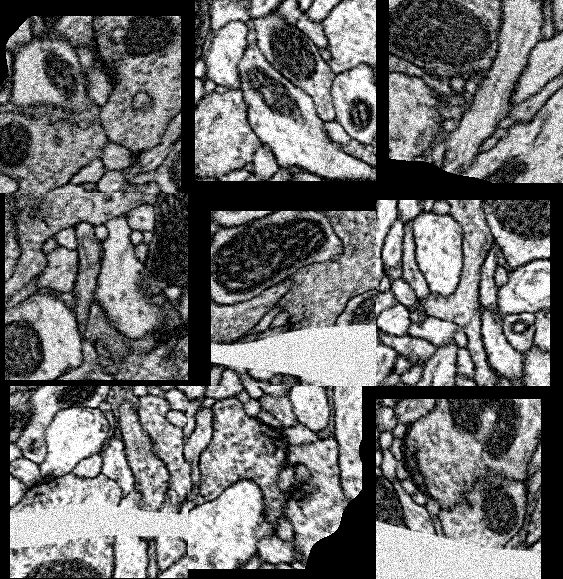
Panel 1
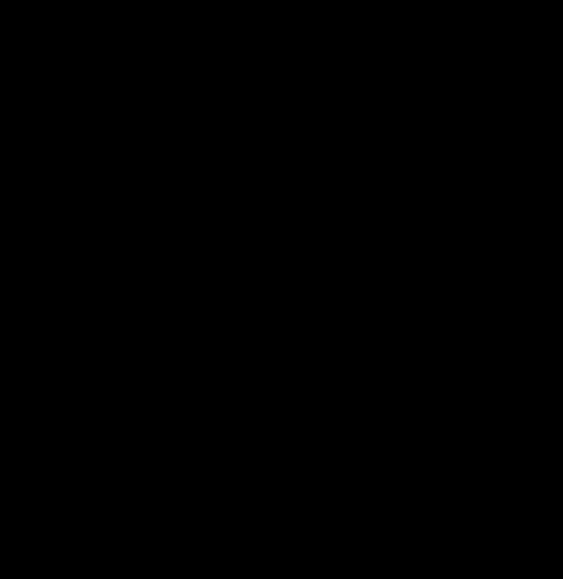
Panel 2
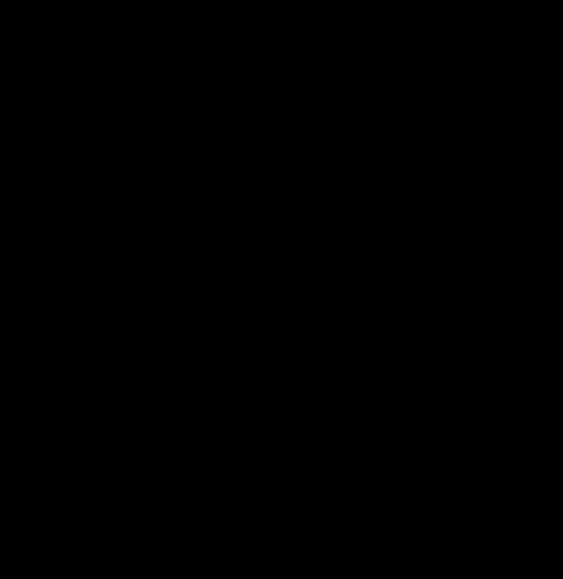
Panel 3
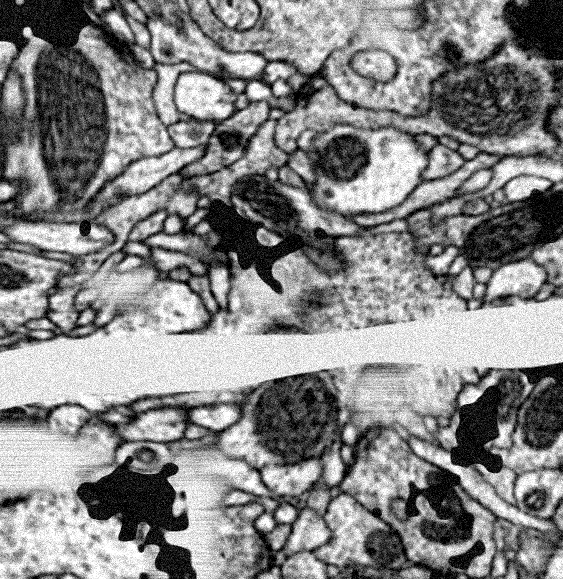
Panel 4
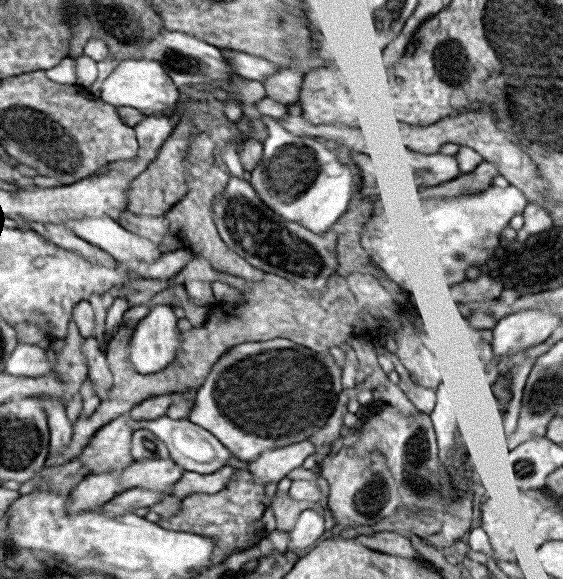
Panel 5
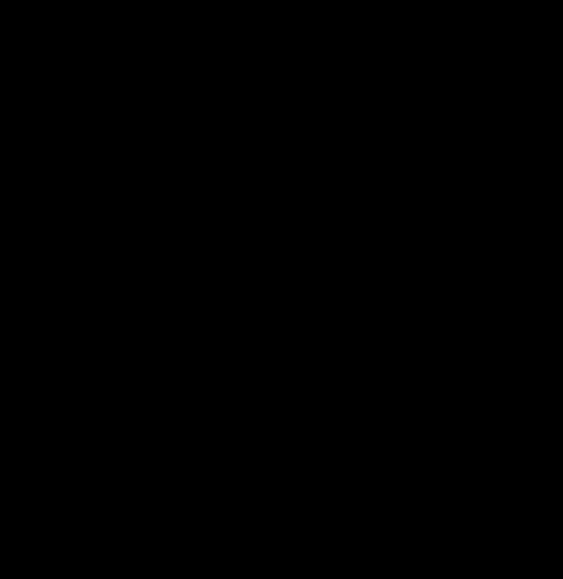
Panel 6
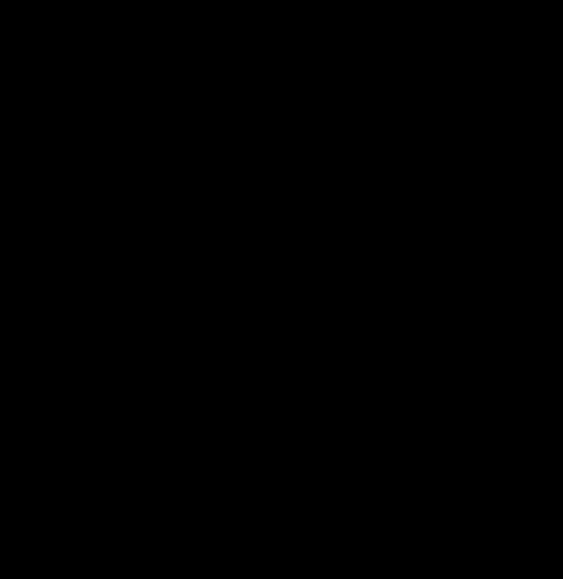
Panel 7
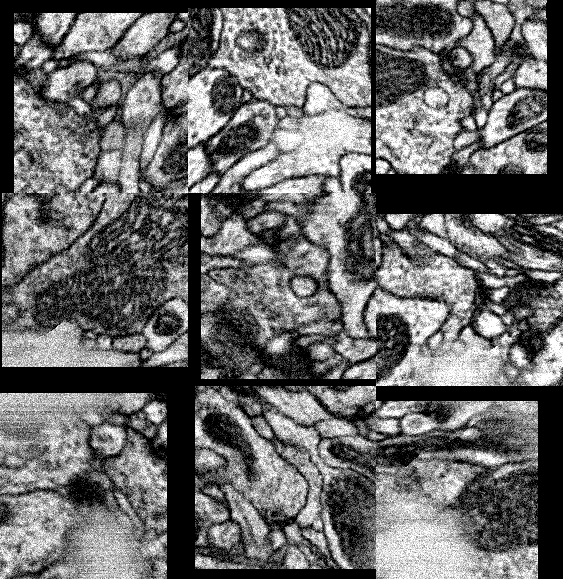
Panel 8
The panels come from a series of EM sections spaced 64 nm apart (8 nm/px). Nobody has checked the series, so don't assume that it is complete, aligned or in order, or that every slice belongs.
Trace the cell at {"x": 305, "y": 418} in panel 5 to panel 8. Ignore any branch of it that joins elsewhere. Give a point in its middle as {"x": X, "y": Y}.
{"x": 100, "y": 27}

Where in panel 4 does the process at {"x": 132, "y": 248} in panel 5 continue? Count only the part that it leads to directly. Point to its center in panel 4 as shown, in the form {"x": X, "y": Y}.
{"x": 79, "y": 241}

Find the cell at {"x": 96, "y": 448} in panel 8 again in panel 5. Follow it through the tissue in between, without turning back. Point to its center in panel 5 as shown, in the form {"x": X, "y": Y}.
{"x": 148, "y": 446}

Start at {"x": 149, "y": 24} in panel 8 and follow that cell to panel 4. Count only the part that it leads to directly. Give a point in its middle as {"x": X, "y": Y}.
{"x": 284, "y": 480}

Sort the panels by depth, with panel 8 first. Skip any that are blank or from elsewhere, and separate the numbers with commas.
8, 4, 1, 5

